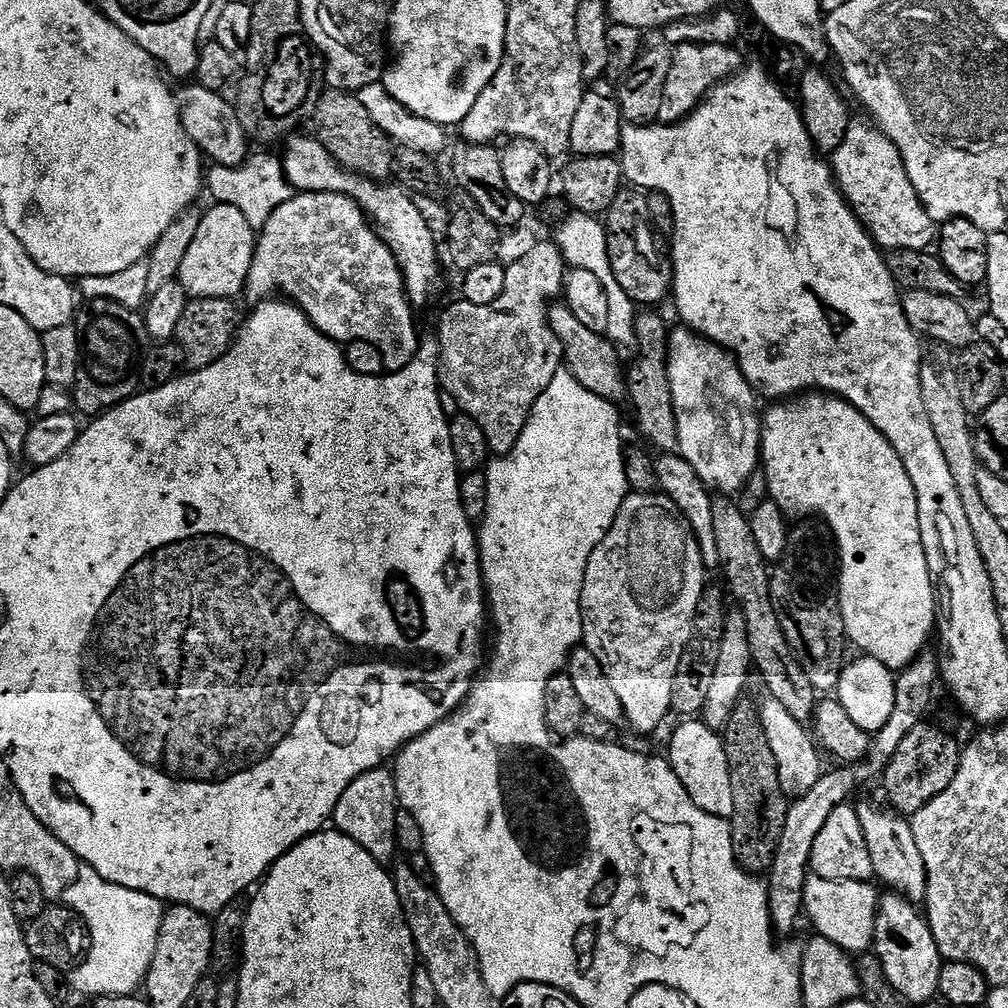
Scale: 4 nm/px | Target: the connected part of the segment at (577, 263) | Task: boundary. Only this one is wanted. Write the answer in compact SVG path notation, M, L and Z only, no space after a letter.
M577 212L567 215L558 227L560 228L557 236L555 233L554 240L564 256L565 263L572 268L589 270L602 282L603 289L606 290L609 321L604 334L616 345L616 352L622 360L635 359L636 353L639 352L636 334L638 308L614 278L613 268L610 266L607 227L597 217Z

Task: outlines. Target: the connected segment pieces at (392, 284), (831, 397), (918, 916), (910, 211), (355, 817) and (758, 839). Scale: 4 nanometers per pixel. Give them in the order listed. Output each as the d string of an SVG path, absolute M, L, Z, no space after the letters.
M301 192L284 205L278 206L270 214L269 220L265 222L256 241L254 258L248 271L248 280L244 284L243 295L245 297L249 296L252 302L263 302L275 297L277 294L283 294L296 307L301 308L307 314L309 320L312 321L312 325L322 334L326 334L331 340L337 342L361 340L362 342L377 344L384 356L384 366L388 372L396 372L400 368L407 366L416 357L416 352L420 348L421 337L419 335L416 336L416 324L412 321L412 308L408 305L410 296L406 291L404 274L400 271L400 264L396 260L396 253L392 252L387 244L380 239L377 229L370 226L368 217L364 215L364 209L355 200L344 196L341 192Z
M801 394L795 398L785 399L783 402L776 402L771 405L772 409L767 413L766 411L763 413L761 422L760 422L760 458L762 461L762 475L766 478L766 482L768 483L768 494L770 499L777 504L778 507L785 514L791 514L793 512L796 515L796 518L808 518L813 514L819 514L819 517L824 520L824 522L828 525L829 531L833 534L833 539L838 551L838 591L840 594L840 616L844 619L844 634L845 637L849 641L852 640L857 644L861 649L859 650L865 656L873 656L875 660L878 662L882 662L889 668L893 674L899 673L901 670L908 667L909 664L915 662L917 656L920 655L921 652L925 651L926 645L924 644L928 640L928 635L932 632L932 627L937 627L938 624L938 592L936 589L936 584L934 581L934 577L929 572L929 563L926 560L926 552L925 547L922 546L922 534L921 534L921 523L918 522L918 504L917 504L917 495L914 494L914 486L913 483L910 482L910 476L906 474L906 468L902 465L902 462L898 458L898 454L892 447L890 446L890 442L887 440L885 436L883 436L873 424L871 424L866 417L860 413L856 409L856 407L852 404L847 404L846 401L841 400L839 396L835 394Z
M880 896L880 905L876 907L874 955L882 962L886 978L890 978L890 986L894 986L894 990L898 990L902 998L906 998L914 1006L937 999L942 957L925 913L905 896Z
M854 118L847 127L842 145L831 155L830 167L837 184L881 249L888 252L894 249L927 251L937 239L937 223L930 218L918 192L914 190L901 152L887 135L866 122Z
M381 766L362 774L350 786L346 786L346 794L338 798L338 806L334 813L334 824L345 836L349 836L366 854L370 854L378 863L385 866L391 865L397 859L396 833L394 820L388 816L388 796L395 793L396 778L387 767Z
M741 702L737 705L723 729L722 739L730 766L730 786L734 790L734 814L730 818L734 854L745 872L764 874L776 857L790 800L780 785L778 763L766 740L755 703Z

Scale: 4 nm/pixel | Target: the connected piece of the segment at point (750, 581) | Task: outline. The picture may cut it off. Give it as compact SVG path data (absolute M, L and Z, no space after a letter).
M728 496L715 497L711 508L715 541L718 544L719 567L722 571L724 570L724 580L729 588L727 591L730 596L732 591L733 598L737 600L735 603L738 609L745 616L746 637L749 638L755 671L757 673L760 671L760 676L768 687L766 692L769 697L782 702L794 718L801 722L811 721L816 711L818 693L810 678L806 678L806 670L802 670L790 642L786 642L782 622L774 610L772 601L770 568L763 554L758 550L758 542L754 542L750 519Z

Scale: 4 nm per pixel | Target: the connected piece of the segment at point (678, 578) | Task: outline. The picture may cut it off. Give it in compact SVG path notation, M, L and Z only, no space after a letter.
M659 491L625 496L606 538L590 554L580 595L586 646L610 678L610 686L622 702L624 720L636 732L652 732L670 716L678 662L692 639L698 602L706 587L704 574L706 567L690 522L674 501Z

